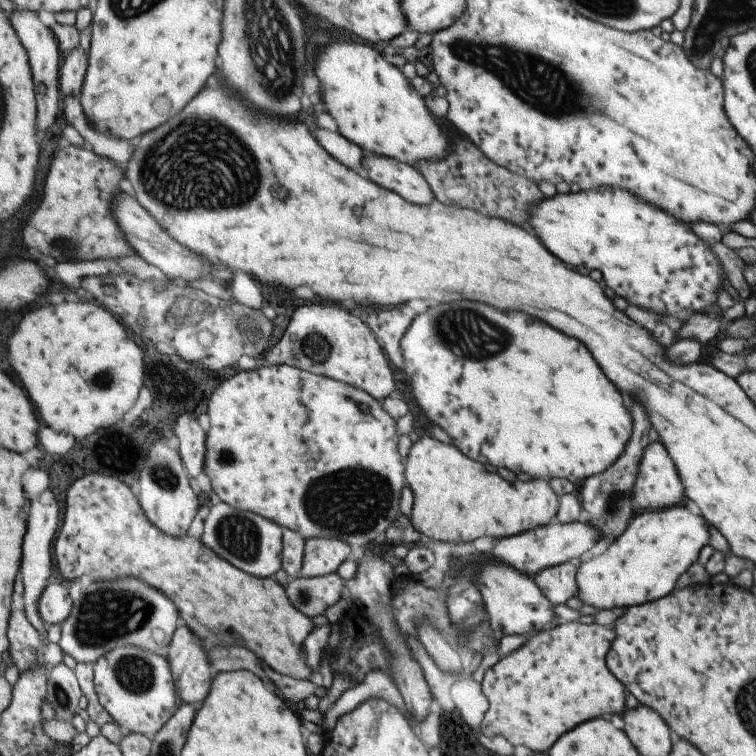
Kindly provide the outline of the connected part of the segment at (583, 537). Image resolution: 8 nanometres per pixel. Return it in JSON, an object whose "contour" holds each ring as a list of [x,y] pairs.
{"contour":[[[585,521],[566,524],[552,522],[533,531],[497,540],[491,556],[534,580],[547,568],[557,567],[574,559],[579,560],[602,538],[604,537]]]}

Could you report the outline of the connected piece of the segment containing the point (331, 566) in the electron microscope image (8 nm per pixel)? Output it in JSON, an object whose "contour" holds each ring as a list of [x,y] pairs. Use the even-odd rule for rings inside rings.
{"contour":[[[313,538],[306,542],[301,576],[323,577],[340,571],[341,564],[357,555],[347,542],[338,539]]]}

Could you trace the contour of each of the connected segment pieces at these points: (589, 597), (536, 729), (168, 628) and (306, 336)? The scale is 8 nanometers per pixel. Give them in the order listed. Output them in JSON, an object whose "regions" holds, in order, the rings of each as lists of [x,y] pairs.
{"regions":[[[[673,506],[667,510],[643,512],[635,516],[619,537],[615,538],[601,556],[597,556],[580,567],[578,583],[583,604],[592,605],[599,610],[613,609],[614,607],[633,607],[649,603],[671,593],[675,582],[689,566],[697,562],[700,550],[708,544],[709,532],[699,514],[689,512],[687,508]]],[[[576,621],[555,624],[552,628],[531,636],[523,647],[487,670],[481,684],[491,708],[484,717],[480,732],[488,737],[503,734],[515,746],[527,744],[535,752],[545,752],[563,734],[587,720],[607,714],[622,714],[625,688],[605,668],[605,656],[614,639],[613,624],[599,626]]],[[[139,577],[93,581],[74,602],[71,617],[62,624],[62,638],[58,644],[77,663],[95,664],[101,656],[125,644],[166,656],[165,650],[172,644],[179,626],[179,616],[179,608],[169,596]]],[[[309,304],[299,308],[289,328],[286,328],[279,344],[275,344],[267,354],[267,364],[293,364],[297,368],[323,374],[335,380],[357,384],[359,389],[369,392],[376,400],[383,401],[387,396],[395,396],[393,368],[389,358],[379,346],[371,328],[357,316],[345,312],[339,306]]]]}

